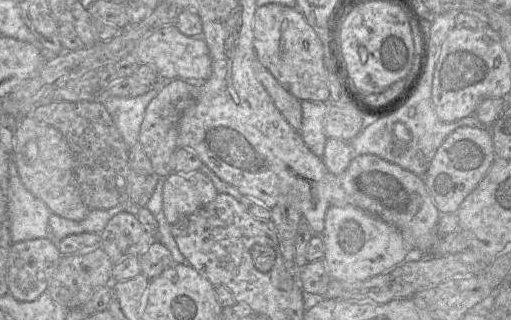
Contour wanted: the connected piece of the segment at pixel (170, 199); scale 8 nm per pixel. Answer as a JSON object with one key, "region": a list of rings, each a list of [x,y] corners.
{"region":[[[201,171],[172,172],[166,177],[163,185],[162,201],[165,217],[172,225],[211,202],[217,194],[212,180]]]}

